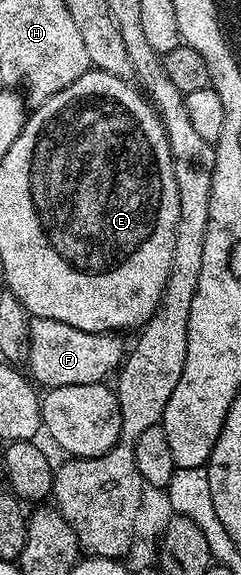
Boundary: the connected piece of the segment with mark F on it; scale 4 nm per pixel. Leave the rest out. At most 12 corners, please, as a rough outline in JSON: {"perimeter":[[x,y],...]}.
{"perimeter":[[28,322],[27,372],[48,389],[101,384],[126,356],[116,333]]}

